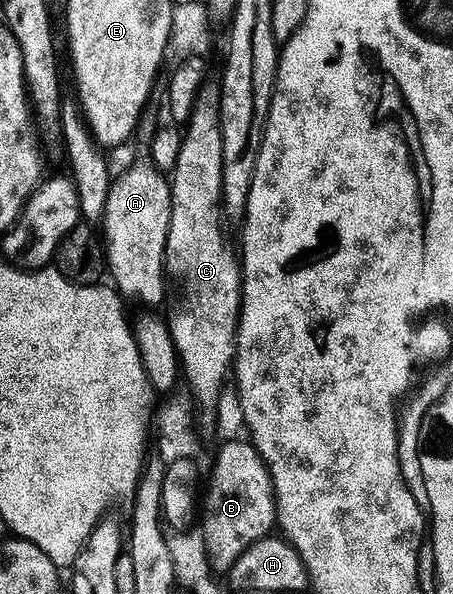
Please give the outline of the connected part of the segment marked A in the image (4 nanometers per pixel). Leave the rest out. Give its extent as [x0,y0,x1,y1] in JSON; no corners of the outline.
[102,158,171,308]

